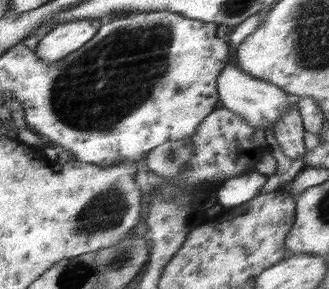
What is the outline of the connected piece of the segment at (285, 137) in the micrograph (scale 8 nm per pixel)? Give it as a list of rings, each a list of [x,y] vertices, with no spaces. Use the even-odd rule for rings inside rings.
[[[296,107],[285,113],[285,117],[281,121],[277,121],[275,127],[276,139],[285,151],[285,155],[289,155],[292,159],[305,158],[308,152],[305,145],[306,125],[304,117]]]

